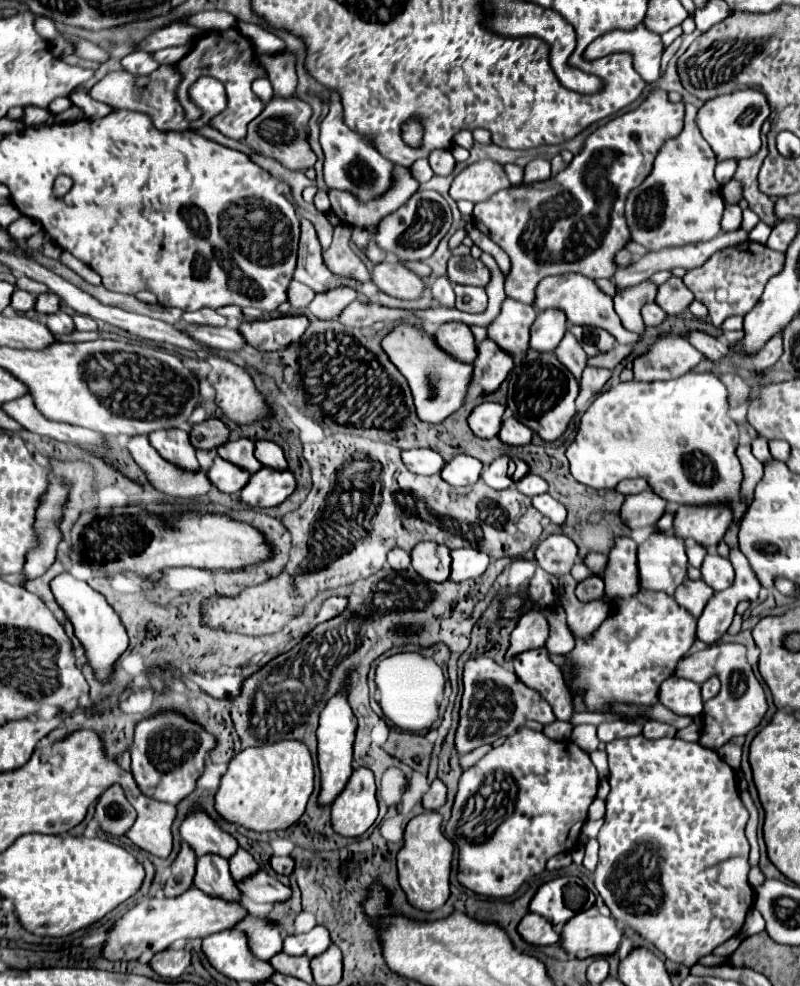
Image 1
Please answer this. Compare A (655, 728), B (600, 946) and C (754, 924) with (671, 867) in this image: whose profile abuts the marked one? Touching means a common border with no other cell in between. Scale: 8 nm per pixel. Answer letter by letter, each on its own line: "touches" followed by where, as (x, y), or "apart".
A: touches (657, 738)
B: touches (617, 922)
C: touches (744, 919)

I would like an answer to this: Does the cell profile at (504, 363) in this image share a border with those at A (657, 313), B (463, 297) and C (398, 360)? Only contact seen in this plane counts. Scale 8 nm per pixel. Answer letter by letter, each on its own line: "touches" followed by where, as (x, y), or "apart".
A: apart
B: apart
C: touches (472, 373)

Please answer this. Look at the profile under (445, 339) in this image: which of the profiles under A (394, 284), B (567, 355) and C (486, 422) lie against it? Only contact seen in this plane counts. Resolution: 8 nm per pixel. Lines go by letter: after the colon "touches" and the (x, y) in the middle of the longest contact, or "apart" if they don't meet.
A: apart
B: apart
C: apart

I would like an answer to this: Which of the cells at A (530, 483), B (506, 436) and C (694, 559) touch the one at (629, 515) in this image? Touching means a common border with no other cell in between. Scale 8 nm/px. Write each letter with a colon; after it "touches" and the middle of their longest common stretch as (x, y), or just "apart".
A: apart
B: apart
C: apart

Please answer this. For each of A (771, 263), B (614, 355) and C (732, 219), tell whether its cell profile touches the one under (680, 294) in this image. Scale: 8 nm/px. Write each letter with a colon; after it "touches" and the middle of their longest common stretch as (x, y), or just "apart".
A: touches (688, 288)
B: apart
C: apart

